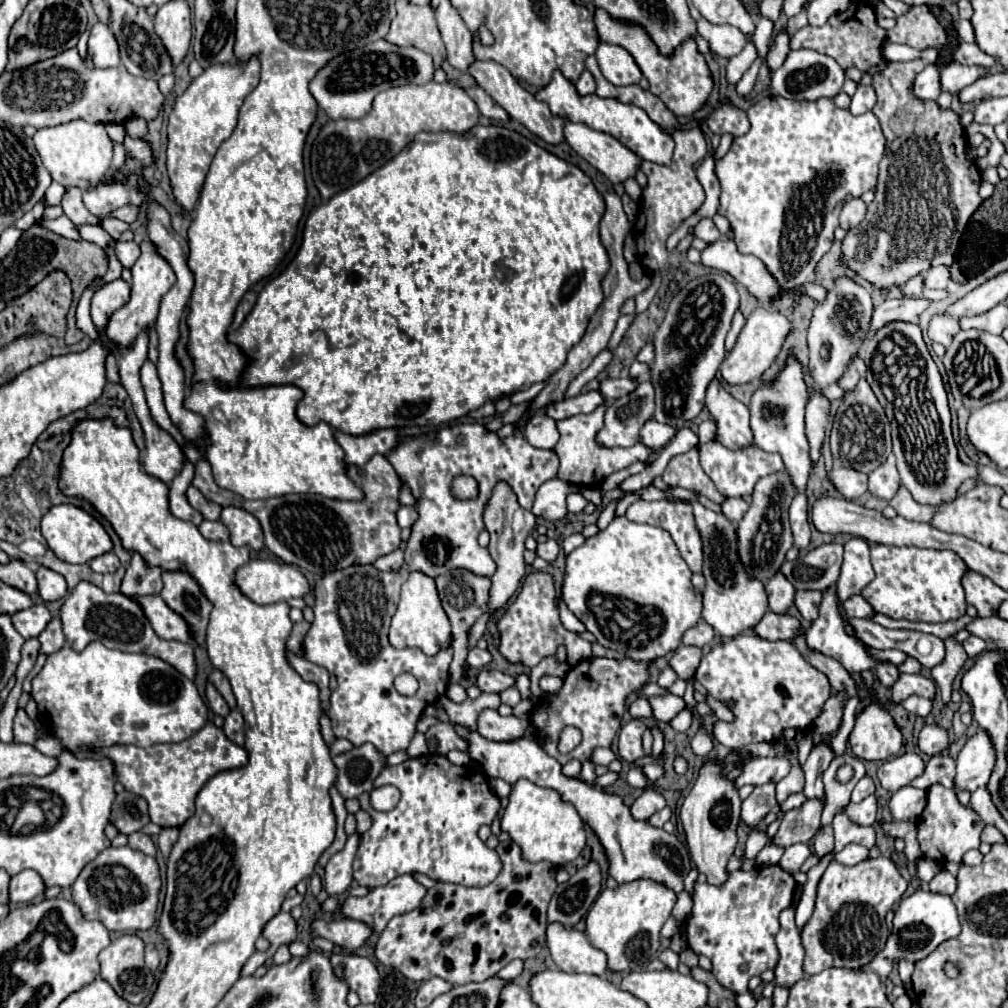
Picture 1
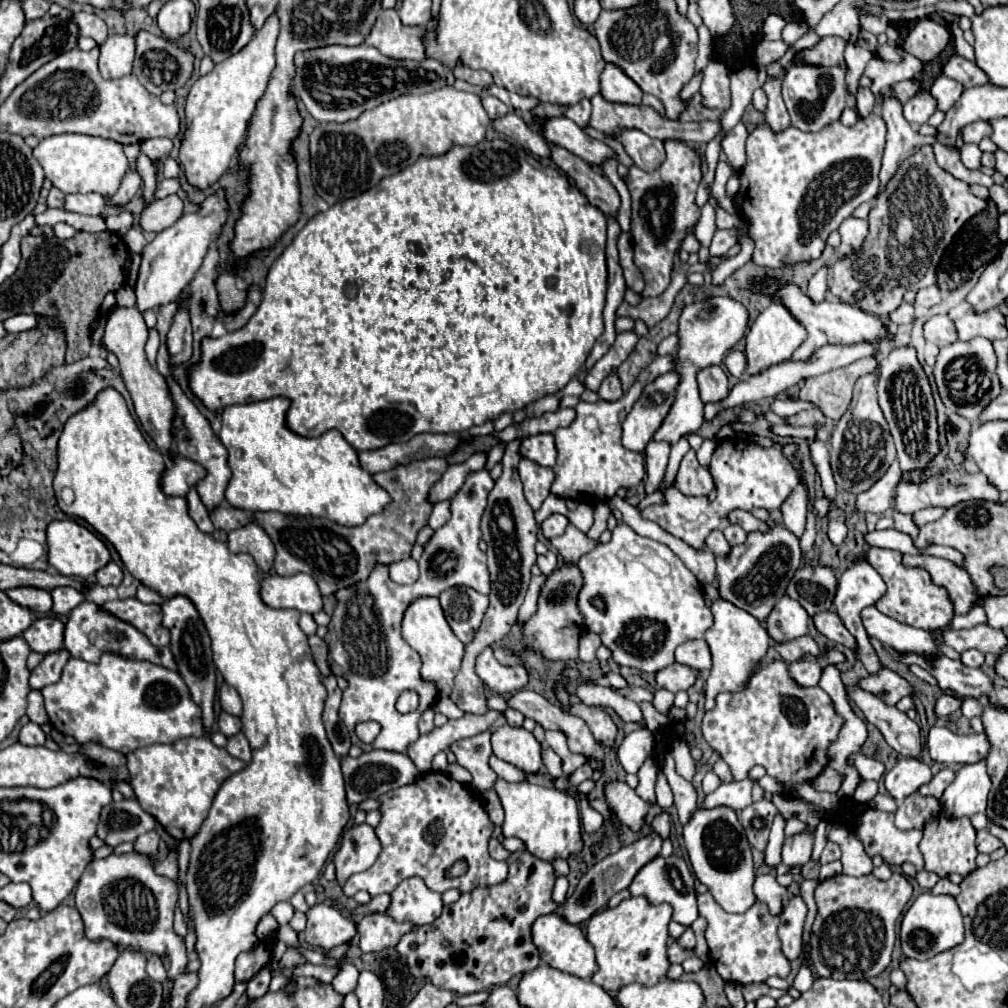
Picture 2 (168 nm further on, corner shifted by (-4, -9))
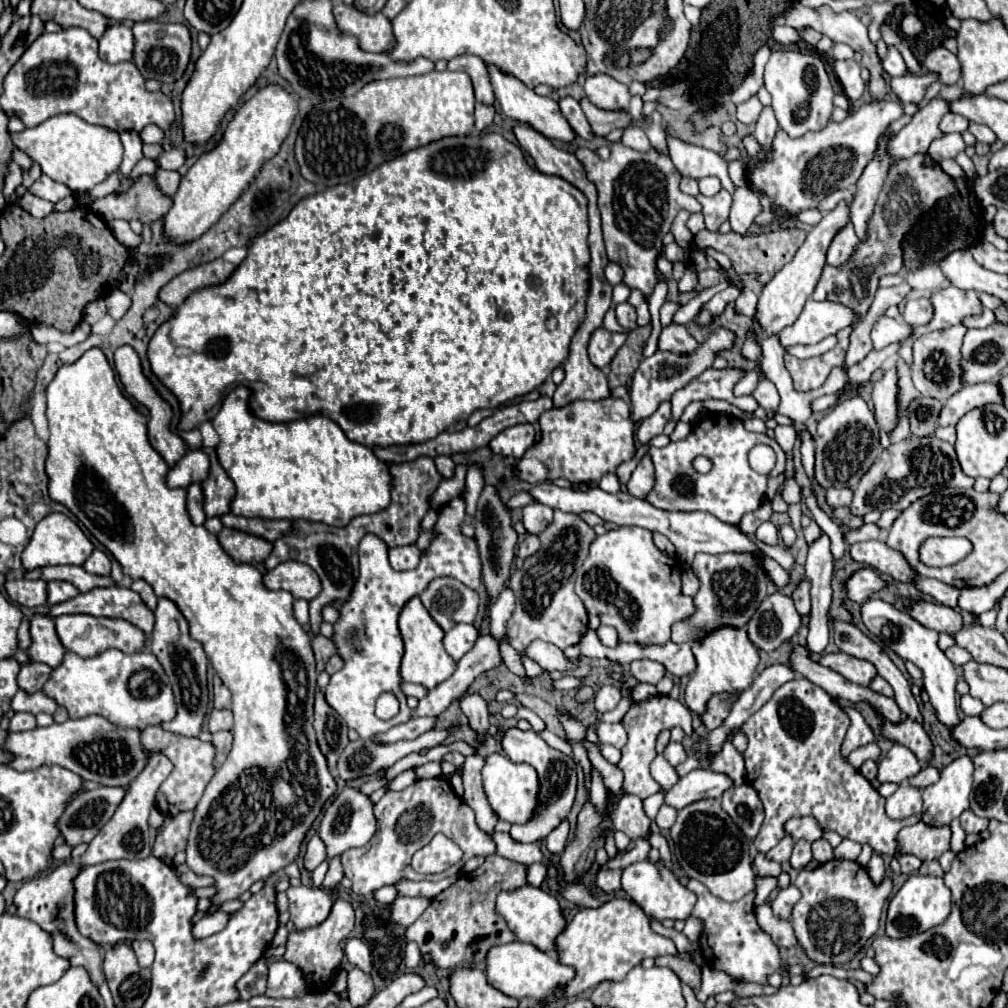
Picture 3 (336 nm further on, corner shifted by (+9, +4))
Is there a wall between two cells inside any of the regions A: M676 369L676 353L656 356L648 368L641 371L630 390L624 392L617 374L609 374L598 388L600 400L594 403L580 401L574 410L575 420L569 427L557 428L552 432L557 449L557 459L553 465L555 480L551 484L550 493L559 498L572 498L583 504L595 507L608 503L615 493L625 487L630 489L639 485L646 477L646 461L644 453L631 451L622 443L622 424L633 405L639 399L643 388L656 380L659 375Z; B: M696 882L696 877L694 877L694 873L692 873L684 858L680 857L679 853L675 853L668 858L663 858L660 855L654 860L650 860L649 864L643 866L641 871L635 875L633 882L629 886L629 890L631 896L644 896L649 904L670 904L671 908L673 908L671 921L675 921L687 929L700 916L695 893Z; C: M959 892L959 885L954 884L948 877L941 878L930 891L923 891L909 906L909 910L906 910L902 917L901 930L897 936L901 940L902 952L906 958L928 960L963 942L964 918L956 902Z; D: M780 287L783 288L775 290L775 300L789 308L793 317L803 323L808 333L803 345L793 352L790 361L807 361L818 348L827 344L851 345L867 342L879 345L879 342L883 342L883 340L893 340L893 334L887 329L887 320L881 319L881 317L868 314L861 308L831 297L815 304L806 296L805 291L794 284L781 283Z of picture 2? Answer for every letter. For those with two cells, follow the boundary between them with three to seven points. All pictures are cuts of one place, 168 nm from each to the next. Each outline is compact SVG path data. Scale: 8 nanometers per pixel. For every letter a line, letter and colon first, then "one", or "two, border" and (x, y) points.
A: two, border (624, 392), (616, 400), (600, 399)
B: one
C: two, border (929, 891), (936, 894), (950, 894), (955, 897)
D: one

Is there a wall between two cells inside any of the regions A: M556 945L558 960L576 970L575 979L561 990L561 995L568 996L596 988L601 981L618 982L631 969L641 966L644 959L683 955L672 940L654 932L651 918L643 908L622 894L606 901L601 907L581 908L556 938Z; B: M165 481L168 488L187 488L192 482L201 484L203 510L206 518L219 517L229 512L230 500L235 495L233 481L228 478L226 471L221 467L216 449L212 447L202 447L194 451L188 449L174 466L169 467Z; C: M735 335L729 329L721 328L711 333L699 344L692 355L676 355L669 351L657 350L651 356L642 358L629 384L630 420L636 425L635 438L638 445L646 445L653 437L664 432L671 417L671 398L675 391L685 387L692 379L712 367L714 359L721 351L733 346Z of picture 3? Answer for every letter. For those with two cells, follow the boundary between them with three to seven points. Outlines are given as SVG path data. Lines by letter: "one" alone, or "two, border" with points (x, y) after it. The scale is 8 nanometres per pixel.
A: one
B: two, border (201, 448), (209, 461), (207, 475), (201, 483)
C: two, border (670, 400), (664, 400), (652, 414), (636, 425)

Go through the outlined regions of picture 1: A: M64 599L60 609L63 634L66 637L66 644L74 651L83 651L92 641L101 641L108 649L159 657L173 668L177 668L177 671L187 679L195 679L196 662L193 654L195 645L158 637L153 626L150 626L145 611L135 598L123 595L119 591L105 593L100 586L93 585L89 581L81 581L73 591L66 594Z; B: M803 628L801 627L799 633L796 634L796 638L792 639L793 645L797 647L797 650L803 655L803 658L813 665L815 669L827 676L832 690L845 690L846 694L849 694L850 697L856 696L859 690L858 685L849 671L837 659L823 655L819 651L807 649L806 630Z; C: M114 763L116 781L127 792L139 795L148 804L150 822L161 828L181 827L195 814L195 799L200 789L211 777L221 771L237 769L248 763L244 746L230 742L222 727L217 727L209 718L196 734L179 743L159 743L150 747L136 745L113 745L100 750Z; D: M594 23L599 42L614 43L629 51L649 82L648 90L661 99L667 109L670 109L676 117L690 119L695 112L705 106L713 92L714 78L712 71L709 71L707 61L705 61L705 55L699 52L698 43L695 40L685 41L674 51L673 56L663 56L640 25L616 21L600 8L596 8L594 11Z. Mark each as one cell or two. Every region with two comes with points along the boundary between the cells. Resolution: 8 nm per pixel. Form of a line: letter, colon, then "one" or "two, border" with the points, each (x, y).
A: one
B: one
C: one
D: one

